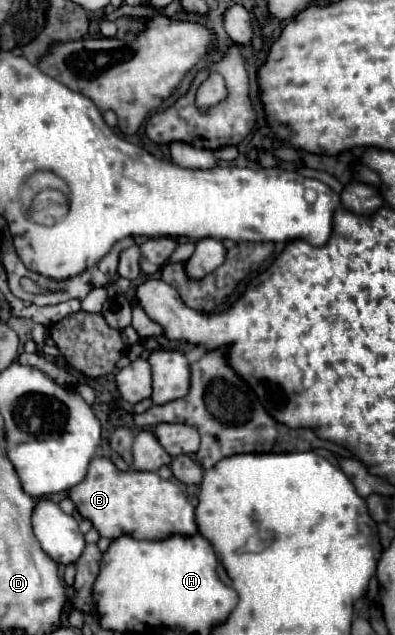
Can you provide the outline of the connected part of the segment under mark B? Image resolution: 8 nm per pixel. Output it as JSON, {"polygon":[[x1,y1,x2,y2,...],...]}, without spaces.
{"polygon":[[94,457,82,483,68,491,76,511,92,521,100,537,118,539,130,535,134,539,164,539,172,533,192,535,198,531,194,507,174,481,164,481,152,471,118,471,108,457]]}

